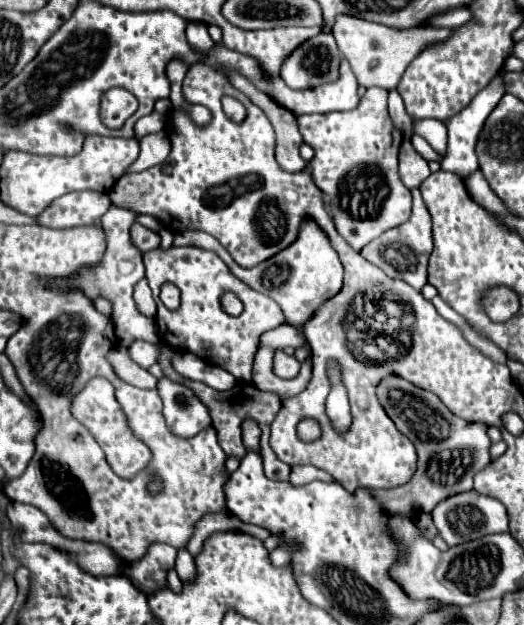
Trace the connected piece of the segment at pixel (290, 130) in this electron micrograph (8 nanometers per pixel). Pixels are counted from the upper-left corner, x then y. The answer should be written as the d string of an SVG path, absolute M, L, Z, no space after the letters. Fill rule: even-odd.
M231 73L229 79L231 79L233 87L239 89L241 93L245 93L271 121L271 125L275 129L275 137L277 137L277 143L275 143L275 159L277 159L277 163L285 171L303 171L305 161L299 155L299 145L303 143L303 137L297 131L295 115L289 113L279 103L275 103L269 95L255 89L255 85L249 83L245 77L241 77L237 73Z

